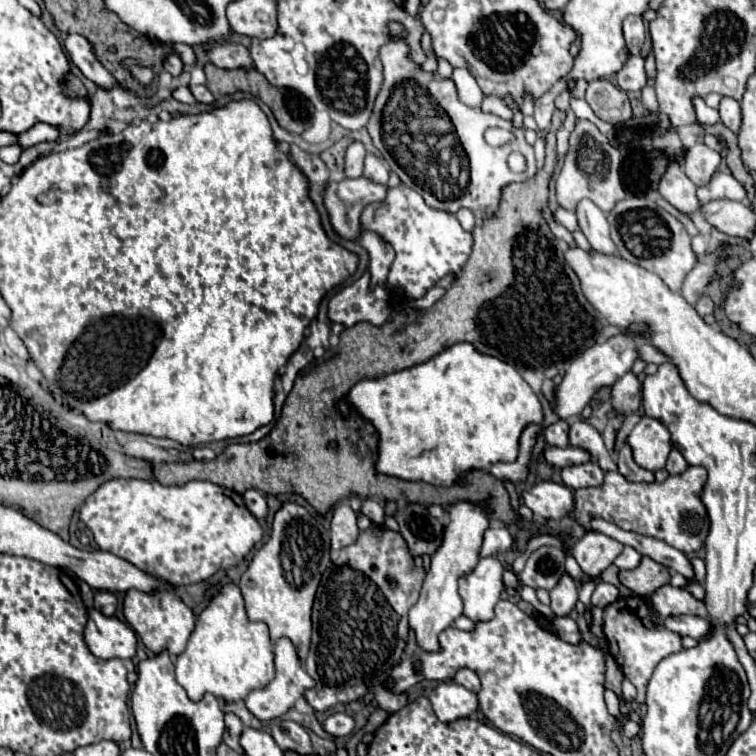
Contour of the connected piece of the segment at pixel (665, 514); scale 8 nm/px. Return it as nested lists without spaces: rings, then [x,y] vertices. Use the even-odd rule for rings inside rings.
[[[690,466],[684,474],[668,476],[664,482],[636,484],[628,482],[620,472],[606,472],[604,484],[596,488],[576,490],[574,516],[580,526],[588,526],[592,518],[604,518],[622,530],[638,532],[666,542],[682,550],[684,554],[696,552],[708,536],[708,514],[700,500],[702,488],[706,484],[706,470],[700,466]]]

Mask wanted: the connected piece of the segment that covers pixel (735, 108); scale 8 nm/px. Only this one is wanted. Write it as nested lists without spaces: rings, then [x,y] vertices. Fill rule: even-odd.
[[[722,98],[718,112],[720,112],[722,124],[724,124],[726,128],[730,128],[732,132],[738,132],[738,130],[740,130],[742,110],[740,110],[740,102],[738,102],[738,100],[734,100],[734,98]]]

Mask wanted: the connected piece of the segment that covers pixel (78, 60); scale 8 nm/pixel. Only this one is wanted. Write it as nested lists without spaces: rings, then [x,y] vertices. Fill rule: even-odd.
[[[70,34],[64,40],[64,50],[70,56],[70,62],[88,78],[92,80],[98,88],[110,90],[116,86],[114,76],[98,62],[98,58],[92,52],[92,44],[78,34]]]

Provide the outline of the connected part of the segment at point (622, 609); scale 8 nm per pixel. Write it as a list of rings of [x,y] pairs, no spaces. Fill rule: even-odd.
[[[620,596],[610,606],[604,608],[604,636],[608,640],[608,650],[614,656],[616,664],[620,666],[622,674],[634,684],[638,696],[636,702],[642,704],[646,700],[646,686],[650,682],[650,676],[660,660],[664,660],[670,654],[676,654],[684,650],[682,636],[662,628],[662,624],[656,622],[658,612],[650,606],[648,598],[644,596]],[[654,618],[654,620],[652,620]]]

